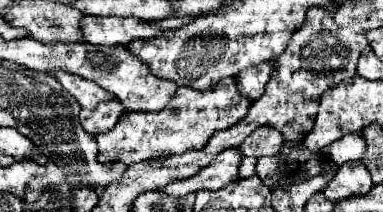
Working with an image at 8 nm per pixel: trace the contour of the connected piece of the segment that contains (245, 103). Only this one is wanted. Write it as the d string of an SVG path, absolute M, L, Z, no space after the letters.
M224 78L212 90L192 90L188 86L180 86L176 98L160 110L160 112L128 112L128 116L118 122L110 132L96 134L98 142L98 160L114 162L120 160L124 164L144 162L148 158L158 158L160 154L184 154L188 150L200 150L206 146L208 138L214 132L226 130L240 122L244 114L248 114L252 100L244 98L238 90L236 78Z

